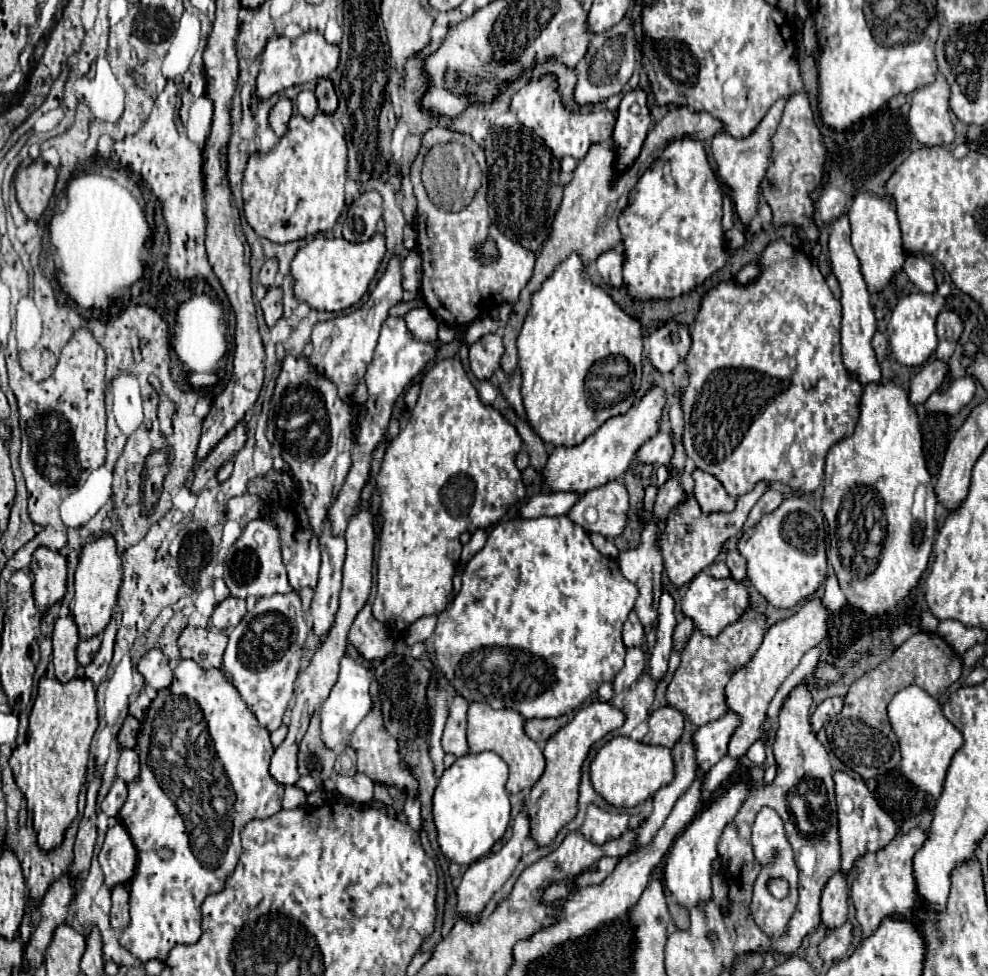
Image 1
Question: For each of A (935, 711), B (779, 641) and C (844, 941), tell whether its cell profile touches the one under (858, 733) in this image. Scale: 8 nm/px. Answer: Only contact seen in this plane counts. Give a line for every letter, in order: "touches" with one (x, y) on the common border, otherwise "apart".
A: touches (889, 720)
B: apart
C: apart

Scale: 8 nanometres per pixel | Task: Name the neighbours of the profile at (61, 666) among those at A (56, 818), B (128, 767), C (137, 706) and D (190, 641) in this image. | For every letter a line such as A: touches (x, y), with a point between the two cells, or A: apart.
A: touches (64, 681)
B: apart
C: apart
D: apart

